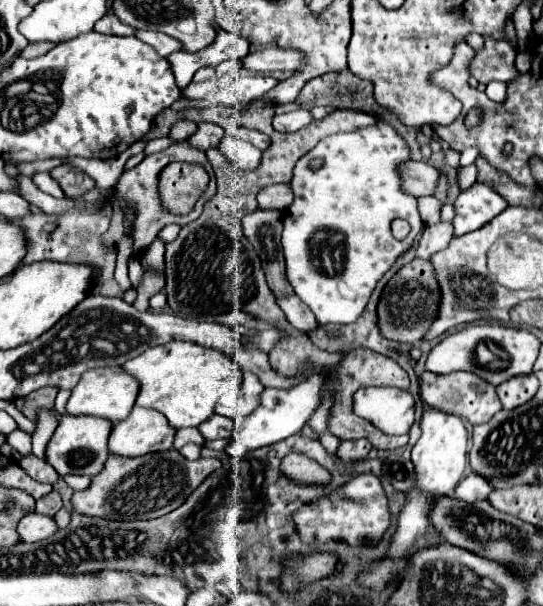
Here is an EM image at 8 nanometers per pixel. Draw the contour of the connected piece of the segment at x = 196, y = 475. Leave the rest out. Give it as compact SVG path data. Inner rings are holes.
M177 450L137 458L109 456L105 468L93 478L91 486L83 492L75 492L71 502L75 512L87 516L101 516L109 520L151 520L179 508L189 494L219 466L221 462L217 458L197 458L191 462Z

